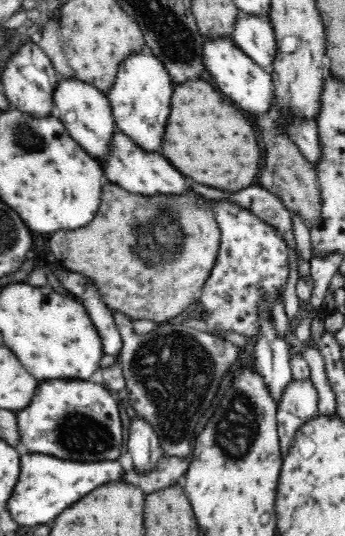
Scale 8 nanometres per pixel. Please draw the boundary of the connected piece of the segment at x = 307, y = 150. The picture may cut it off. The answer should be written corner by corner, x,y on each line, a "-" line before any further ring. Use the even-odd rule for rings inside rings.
296,121
288,127
290,139
298,146
299,152
316,170
322,159
322,144
318,136
316,121

